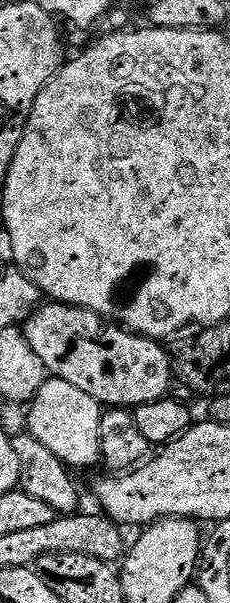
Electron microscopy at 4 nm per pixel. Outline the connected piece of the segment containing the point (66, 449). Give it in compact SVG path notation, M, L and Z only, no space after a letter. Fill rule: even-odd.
M47 377L40 392L36 392L33 402L29 403L28 410L30 410L30 415L27 416L26 422L30 425L27 426L29 434L36 440L40 440L40 444L44 444L44 448L48 448L48 452L55 454L65 466L77 468L77 466L99 465L102 456L100 420L104 407L95 398L88 396L88 392L80 392L80 388L68 384L68 380Z

